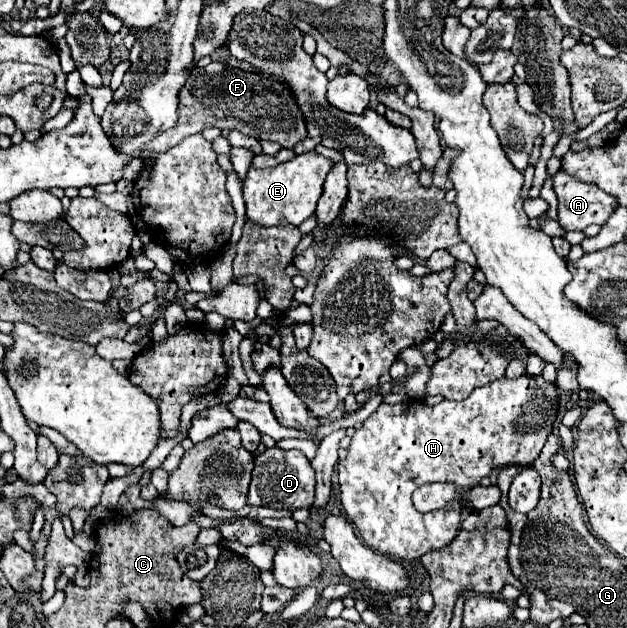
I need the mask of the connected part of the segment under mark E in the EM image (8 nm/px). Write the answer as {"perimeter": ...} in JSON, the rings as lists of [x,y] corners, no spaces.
{"perimeter":[[[306,152],[302,156],[294,156],[292,160],[278,164],[274,168],[250,168],[244,180],[244,202],[246,216],[262,226],[300,226],[304,220],[314,216],[316,204],[322,196],[322,186],[332,170],[332,160],[320,156],[318,152]]]}

